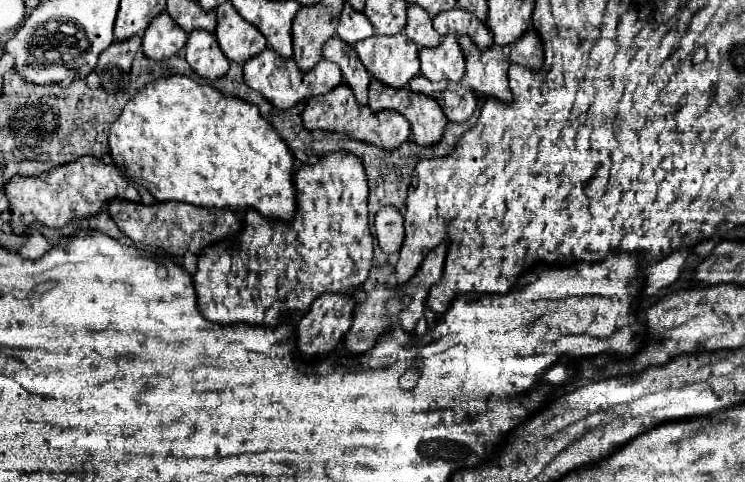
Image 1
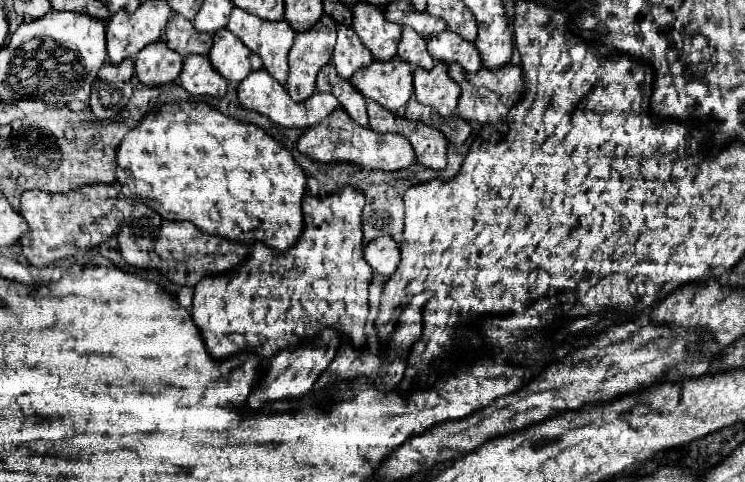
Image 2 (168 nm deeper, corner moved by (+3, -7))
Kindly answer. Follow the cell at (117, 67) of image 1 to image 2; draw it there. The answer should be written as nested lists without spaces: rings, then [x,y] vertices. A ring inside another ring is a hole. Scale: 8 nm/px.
[[[125,58],[121,64],[105,64],[91,86],[89,106],[97,118],[117,116],[131,98],[129,80],[133,76],[133,60]]]

